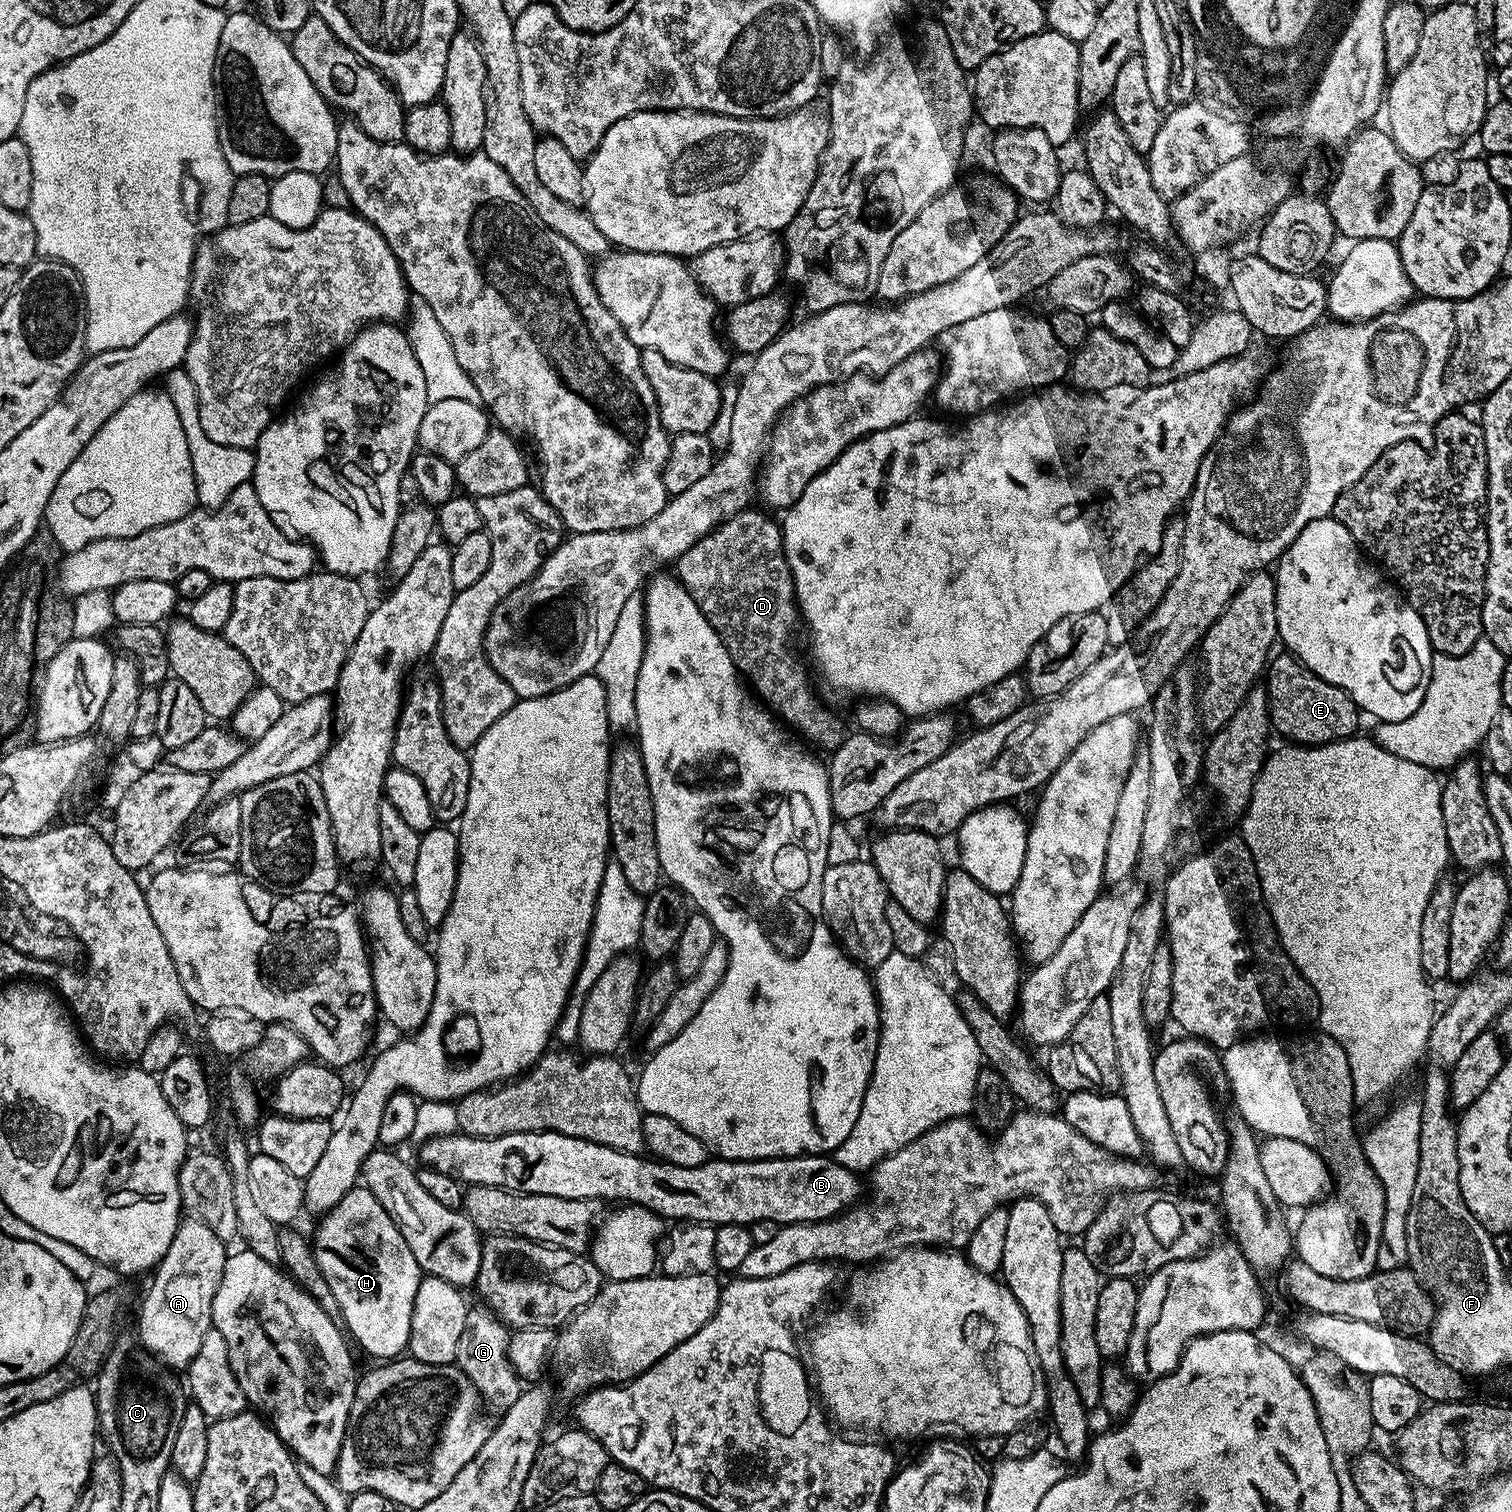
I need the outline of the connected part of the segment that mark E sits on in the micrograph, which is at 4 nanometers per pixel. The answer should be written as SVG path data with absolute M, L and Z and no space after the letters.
M1291 654L1273 655L1266 668L1266 691L1268 693L1268 718L1273 729L1276 728L1285 736L1285 741L1296 746L1311 746L1313 744L1331 744L1334 740L1347 740L1349 736L1357 735L1362 719L1362 713L1356 703L1338 686L1318 678L1301 660Z

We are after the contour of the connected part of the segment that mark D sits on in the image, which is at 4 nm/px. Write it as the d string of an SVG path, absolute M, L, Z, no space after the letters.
M745 510L736 513L736 515L731 516L728 520L725 520L724 523L715 528L713 532L706 534L698 542L694 542L694 546L690 546L690 550L686 550L686 554L682 554L679 560L675 561L675 575L678 577L680 583L686 586L686 590L694 598L694 602L698 602L698 606L702 610L702 614L706 614L710 626L714 626L714 630L722 638L722 642L726 646L726 650L730 654L730 658L734 662L737 672L739 672L741 677L746 681L747 687L751 689L789 729L795 730L797 733L800 731L806 739L813 740L816 744L821 744L822 747L828 748L827 750L835 750L844 740L846 729L816 701L816 692L812 689L811 678L808 677L809 665L807 663L804 665L803 662L796 657L795 650L792 649L792 635L796 632L796 624L798 628L798 609L796 607L796 591L794 590L794 582L792 581L792 571L784 557L784 534L781 525L777 523L777 521L775 524L775 522L767 516L767 514L769 515L767 511L764 511L765 513L752 511L753 510Z

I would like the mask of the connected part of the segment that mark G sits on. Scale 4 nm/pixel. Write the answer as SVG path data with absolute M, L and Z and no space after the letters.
M469 1307L466 1327L462 1330L462 1338L458 1338L458 1354L454 1363L464 1371L466 1378L474 1382L474 1386L480 1392L481 1401L489 1409L492 1407L503 1410L514 1406L522 1391L522 1381L513 1370L508 1357L510 1329L487 1307L479 1307Z

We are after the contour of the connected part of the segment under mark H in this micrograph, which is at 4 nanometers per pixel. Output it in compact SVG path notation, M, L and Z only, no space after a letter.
M365 1186L351 1188L329 1212L319 1217L320 1225L316 1228L316 1238L311 1241L316 1262L329 1283L330 1290L338 1300L343 1316L343 1327L352 1328L356 1320L352 1316L401 1316L407 1318L414 1314L414 1294L422 1279L418 1262L410 1252L410 1246L400 1233L400 1227L392 1215L383 1208L381 1202Z

